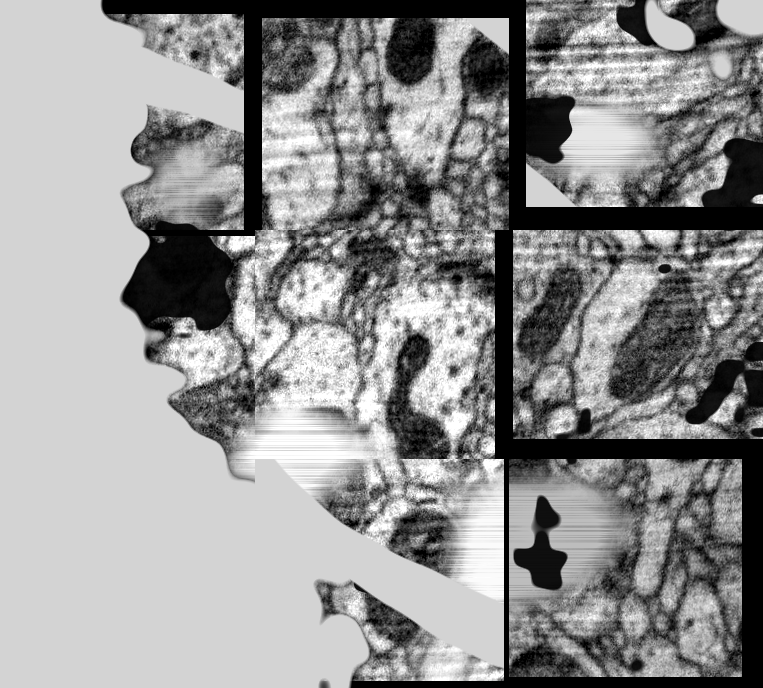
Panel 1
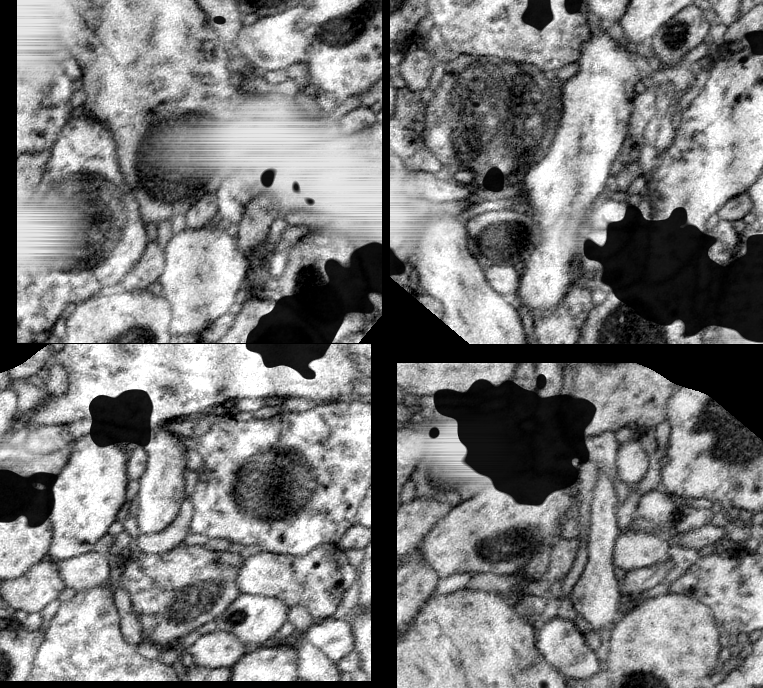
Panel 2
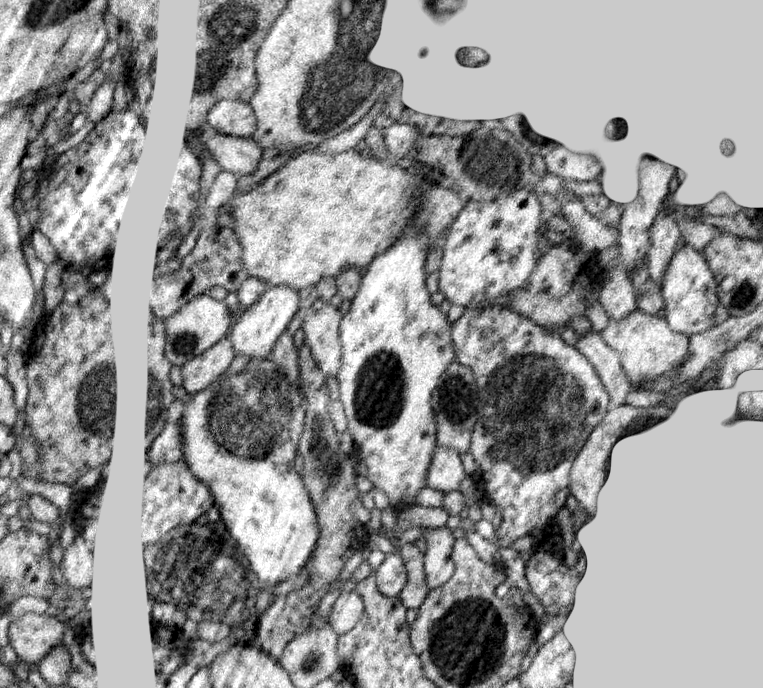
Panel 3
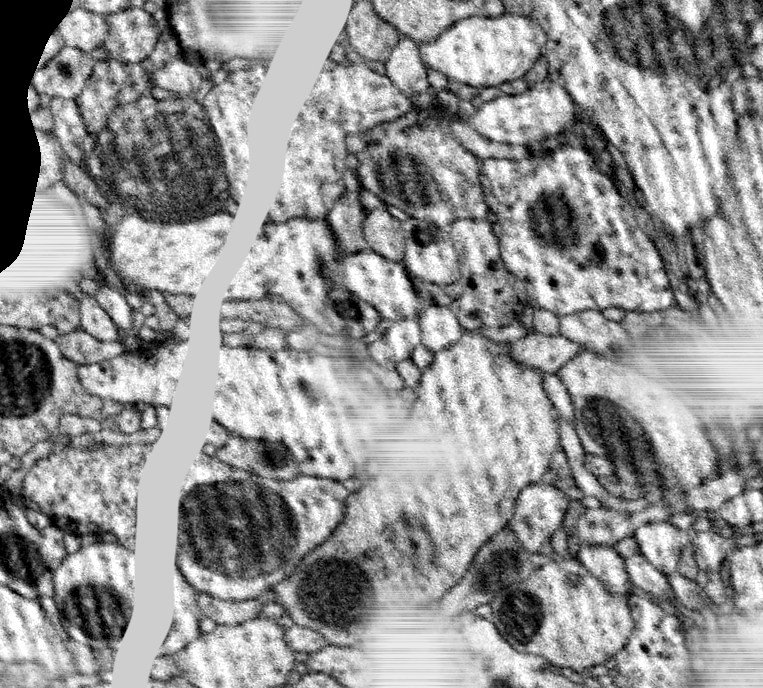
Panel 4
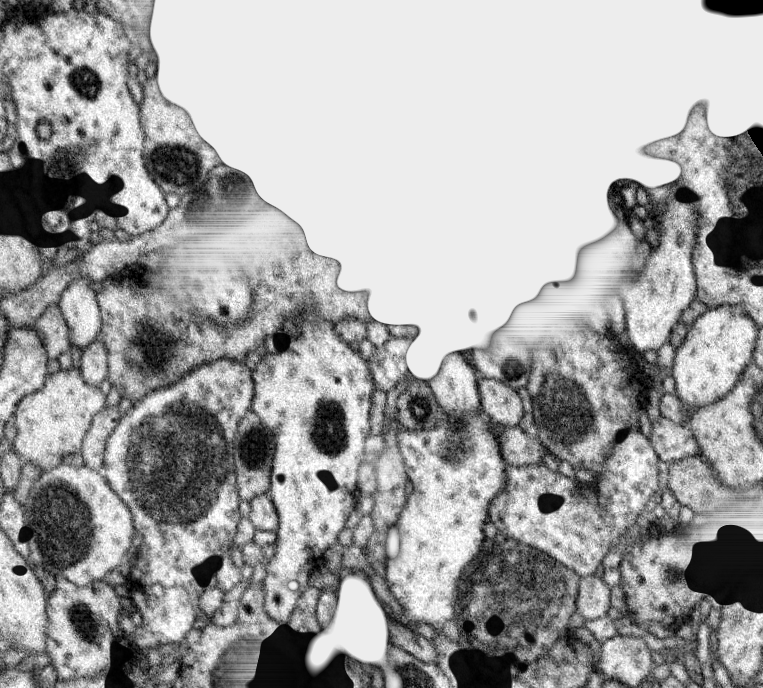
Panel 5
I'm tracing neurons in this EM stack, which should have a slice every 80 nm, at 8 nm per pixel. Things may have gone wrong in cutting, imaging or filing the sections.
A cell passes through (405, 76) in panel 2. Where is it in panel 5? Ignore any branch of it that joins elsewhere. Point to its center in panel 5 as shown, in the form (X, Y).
(593, 598)

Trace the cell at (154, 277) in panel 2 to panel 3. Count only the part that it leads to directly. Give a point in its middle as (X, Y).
(607, 364)

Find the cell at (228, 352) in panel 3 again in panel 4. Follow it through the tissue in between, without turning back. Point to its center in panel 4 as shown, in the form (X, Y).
(383, 233)

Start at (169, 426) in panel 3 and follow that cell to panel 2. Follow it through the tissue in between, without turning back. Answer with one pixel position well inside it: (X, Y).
(610, 5)

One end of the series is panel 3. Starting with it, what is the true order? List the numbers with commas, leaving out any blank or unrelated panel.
3, 1, 5, 4, 2

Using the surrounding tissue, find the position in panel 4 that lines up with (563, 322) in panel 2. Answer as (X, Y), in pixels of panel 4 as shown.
(4, 309)

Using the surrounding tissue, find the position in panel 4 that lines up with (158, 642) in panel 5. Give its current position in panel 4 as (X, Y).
(22, 482)

